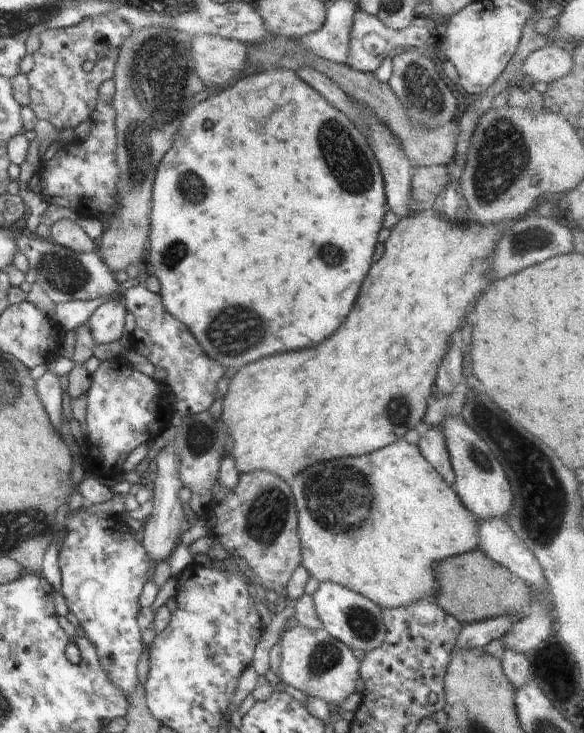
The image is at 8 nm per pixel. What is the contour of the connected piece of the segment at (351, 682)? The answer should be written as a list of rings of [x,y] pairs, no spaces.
[[[302,625],[286,627],[279,644],[282,648],[280,673],[286,685],[301,690],[308,697],[321,698],[332,708],[354,693],[360,677],[360,660],[349,646],[331,637],[322,627],[316,630]]]

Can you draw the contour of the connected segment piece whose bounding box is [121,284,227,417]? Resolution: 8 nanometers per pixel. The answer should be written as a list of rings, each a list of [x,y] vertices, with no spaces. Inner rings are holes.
[[[143,284],[129,288],[121,297],[127,312],[135,316],[136,327],[132,336],[128,338],[132,350],[146,357],[157,369],[163,369],[166,373],[166,385],[169,385],[176,395],[174,411],[184,417],[208,411],[216,400],[218,381],[224,376],[226,367],[218,364],[210,357],[204,358],[200,353],[200,343],[196,337],[187,330],[187,326],[177,318],[174,318],[164,306],[162,297],[144,287]]]

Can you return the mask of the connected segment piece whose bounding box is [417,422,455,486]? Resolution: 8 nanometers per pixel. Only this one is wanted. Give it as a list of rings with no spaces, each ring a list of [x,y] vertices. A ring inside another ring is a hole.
[[[418,424],[420,439],[418,446],[422,456],[434,467],[434,470],[452,486],[455,481],[450,455],[445,443],[445,438],[441,433],[441,426],[427,428],[425,424]]]

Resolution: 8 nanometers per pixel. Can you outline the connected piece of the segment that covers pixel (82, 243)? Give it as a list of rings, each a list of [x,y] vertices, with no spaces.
[[[62,219],[50,228],[50,240],[79,253],[98,251],[98,244],[74,220]]]

